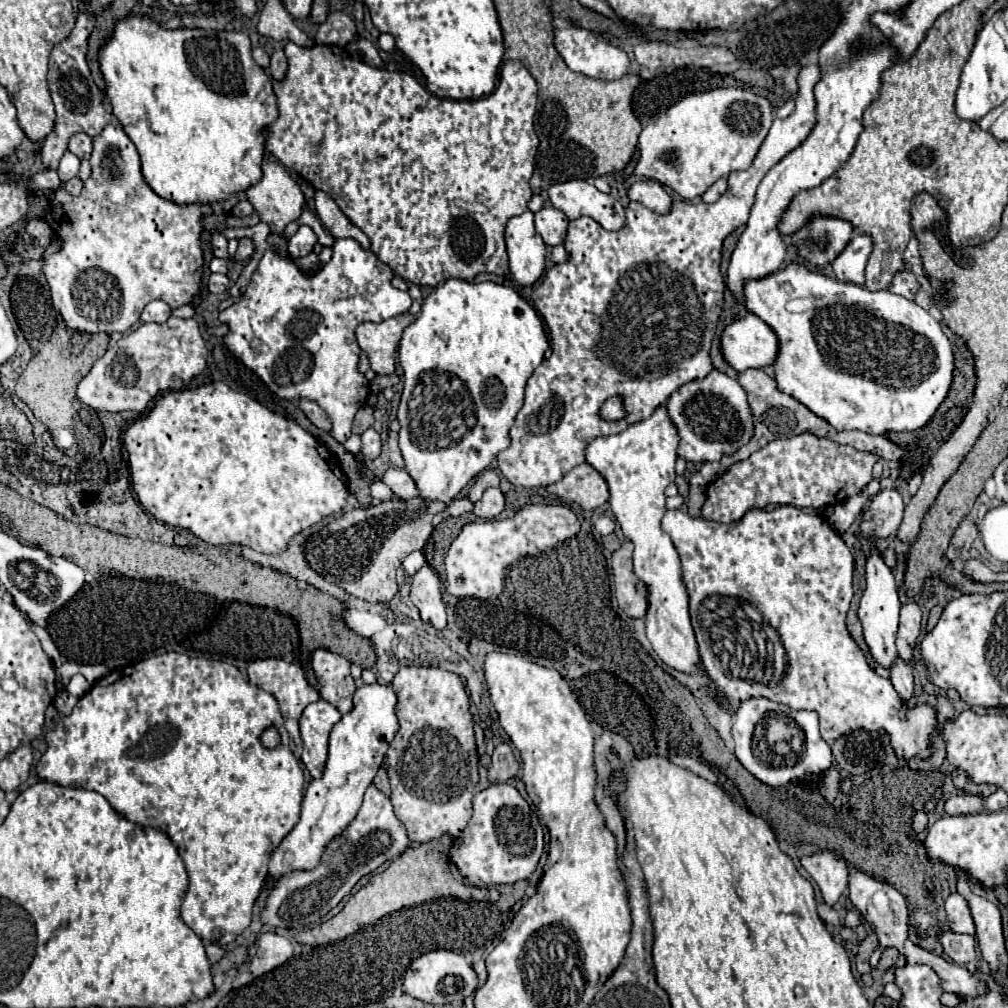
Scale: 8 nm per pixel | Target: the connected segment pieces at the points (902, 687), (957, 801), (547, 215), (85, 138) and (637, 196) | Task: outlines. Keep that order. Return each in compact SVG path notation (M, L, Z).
M901 659L895 661L895 665L891 667L891 683L895 687L895 691L899 693L899 697L903 701L909 701L913 697L913 689L915 689L915 683L913 683L913 673L911 673L911 667L907 663L903 663Z
M957 793L955 797L945 802L945 813L947 815L965 815L965 813L981 813L985 809L985 801L979 795L969 793Z
M545 205L541 211L535 213L535 229L543 237L545 245L551 245L551 247L563 245L567 223L569 219L565 217L565 213L551 205Z
M75 133L69 139L69 151L71 153L91 153L91 137L85 133Z
M651 179L637 181L637 183L631 185L631 189L629 189L627 195L629 195L631 201L643 203L647 209L651 209L655 213L665 215L667 211L671 211L673 197L657 181L651 181Z

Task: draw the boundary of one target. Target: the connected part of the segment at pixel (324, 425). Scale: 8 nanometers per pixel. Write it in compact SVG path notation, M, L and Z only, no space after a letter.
M299 399L297 403L299 403L299 409L307 415L307 419L309 419L315 427L319 427L319 429L323 429L323 431L329 431L329 429L331 429L331 421L329 421L327 413L325 413L315 401Z

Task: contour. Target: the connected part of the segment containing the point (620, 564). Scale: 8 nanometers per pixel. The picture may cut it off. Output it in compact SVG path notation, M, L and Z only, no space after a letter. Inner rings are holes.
M623 541L623 545L613 553L613 577L615 577L615 595L619 607L633 619L643 619L647 615L649 591L643 581L633 573L633 543Z

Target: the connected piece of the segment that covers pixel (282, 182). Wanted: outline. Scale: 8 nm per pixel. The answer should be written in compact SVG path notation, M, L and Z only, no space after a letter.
M271 159L263 161L263 177L245 193L247 201L269 223L275 233L283 233L285 225L297 221L303 209L303 193L289 177L287 169Z

